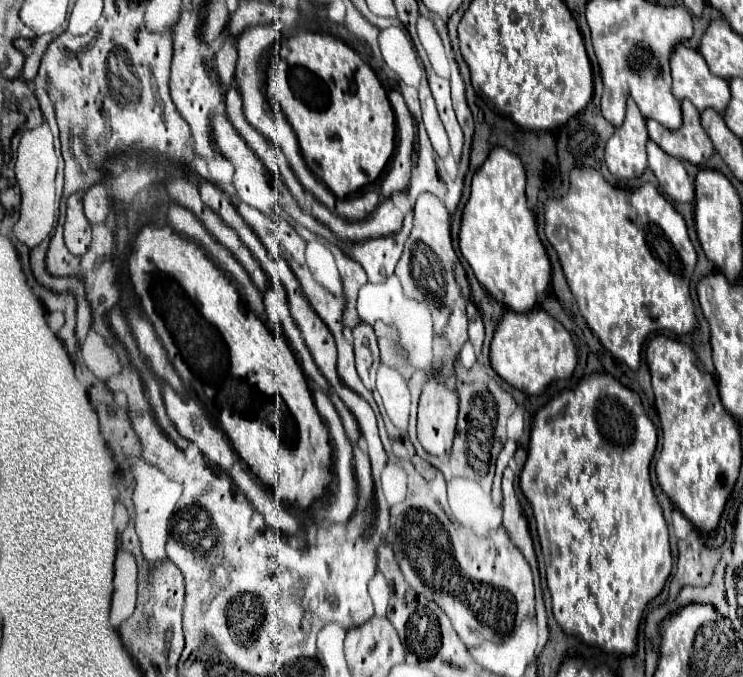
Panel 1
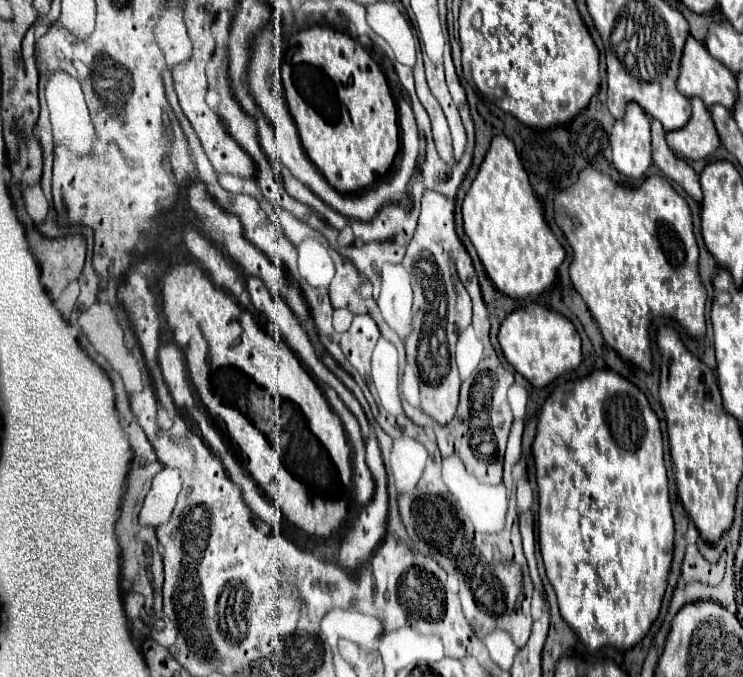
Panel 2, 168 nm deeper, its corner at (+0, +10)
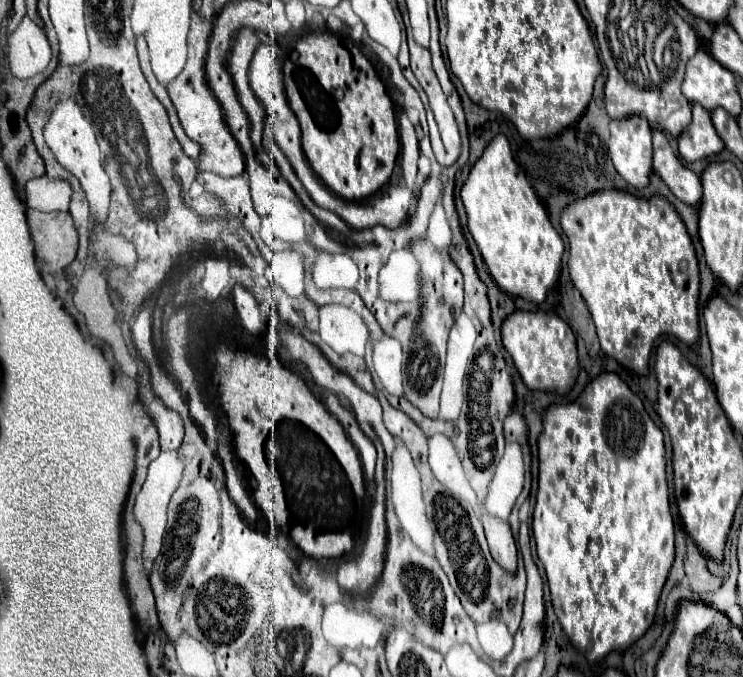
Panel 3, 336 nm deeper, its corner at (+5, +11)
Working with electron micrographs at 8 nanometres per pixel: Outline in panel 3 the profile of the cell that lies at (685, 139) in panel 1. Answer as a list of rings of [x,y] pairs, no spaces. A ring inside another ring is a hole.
[[[693,104],[693,120],[687,132],[677,136],[677,146],[685,162],[695,162],[723,150],[725,144],[713,128],[711,112],[707,112],[701,104]]]

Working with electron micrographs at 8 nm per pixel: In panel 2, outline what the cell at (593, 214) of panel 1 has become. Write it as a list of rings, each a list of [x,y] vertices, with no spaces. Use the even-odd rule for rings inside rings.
[[[588,167],[580,171],[578,181],[570,189],[556,195],[554,211],[558,227],[564,231],[570,247],[574,249],[574,261],[570,265],[572,283],[596,319],[604,341],[624,361],[634,363],[646,373],[652,371],[648,327],[654,317],[674,319],[692,339],[704,335],[706,289],[698,275],[698,245],[692,233],[690,207],[666,179],[656,179],[654,175],[648,177],[638,189],[626,189],[614,183],[608,175]]]

